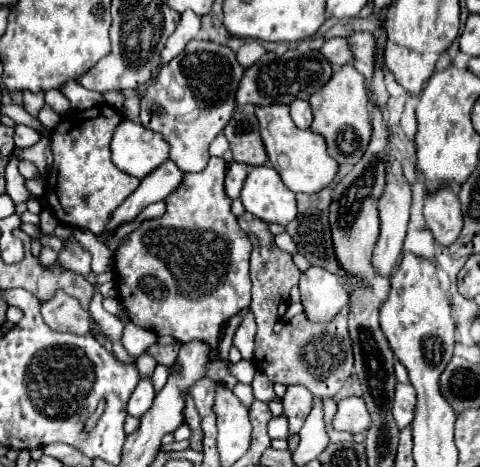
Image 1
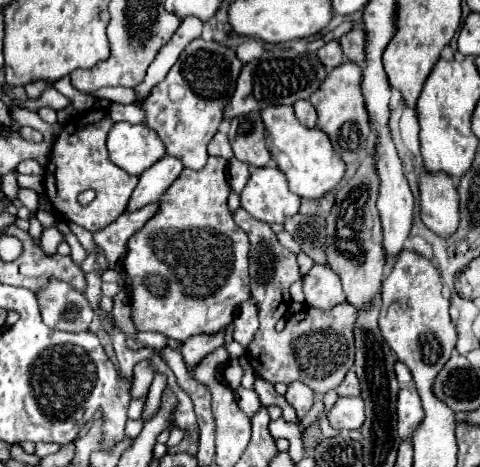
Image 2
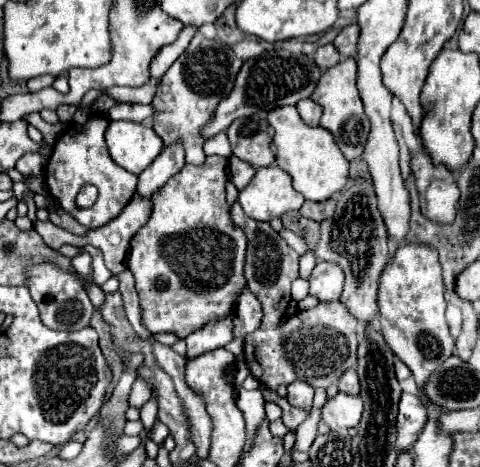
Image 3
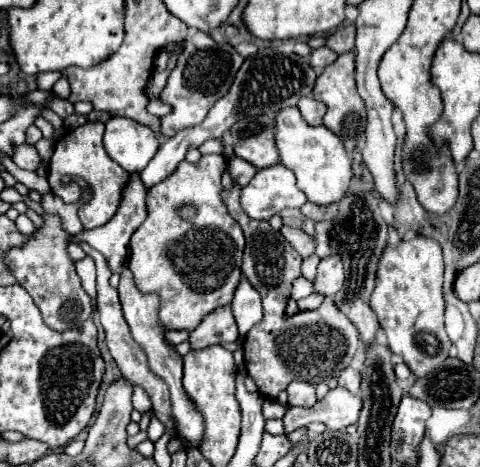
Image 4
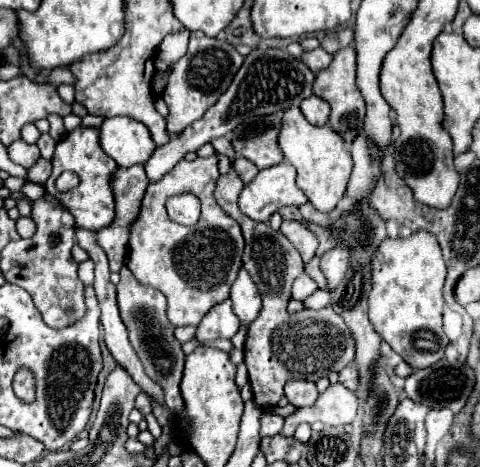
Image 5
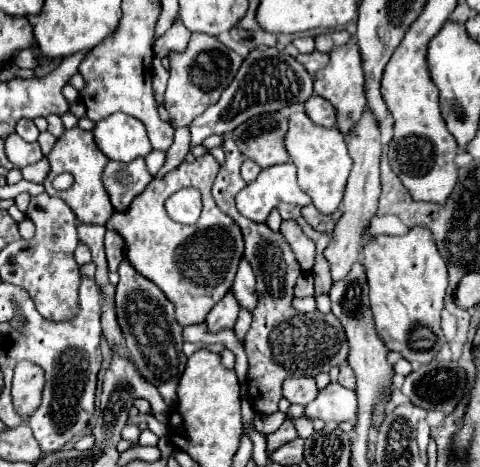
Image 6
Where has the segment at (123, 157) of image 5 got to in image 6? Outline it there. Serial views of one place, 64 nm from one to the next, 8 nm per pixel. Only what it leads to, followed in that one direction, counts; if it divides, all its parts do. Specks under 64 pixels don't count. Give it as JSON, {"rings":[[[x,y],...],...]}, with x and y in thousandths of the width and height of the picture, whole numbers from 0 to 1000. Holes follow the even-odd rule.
{"rings":[[[233,244],[208,257],[192,287],[204,317],[229,343],[267,351],[292,334],[304,338],[317,325],[300,266],[267,244]]]}

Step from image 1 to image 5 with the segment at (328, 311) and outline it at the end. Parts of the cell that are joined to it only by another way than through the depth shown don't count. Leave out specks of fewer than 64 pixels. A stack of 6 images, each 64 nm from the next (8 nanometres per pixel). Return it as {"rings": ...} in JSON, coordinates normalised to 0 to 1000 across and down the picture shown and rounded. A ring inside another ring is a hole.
{"rings":[[[700,527],[696,535],[683,535],[667,552],[667,578],[683,600],[679,621],[688,621],[688,625],[700,621],[700,608],[708,608],[708,600],[717,600],[717,587],[725,578],[725,531]]]}

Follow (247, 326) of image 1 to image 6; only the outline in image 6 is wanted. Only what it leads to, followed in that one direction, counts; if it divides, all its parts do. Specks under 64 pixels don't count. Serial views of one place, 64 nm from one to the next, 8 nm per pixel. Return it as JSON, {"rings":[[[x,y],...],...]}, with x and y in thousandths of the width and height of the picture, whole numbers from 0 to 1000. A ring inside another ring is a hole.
{"rings":[[[508,552],[500,561],[483,625],[488,625],[488,634],[492,634],[504,664],[529,668],[529,660],[538,651],[538,634],[533,634],[533,617],[529,617],[529,582],[525,582],[521,565]]]}

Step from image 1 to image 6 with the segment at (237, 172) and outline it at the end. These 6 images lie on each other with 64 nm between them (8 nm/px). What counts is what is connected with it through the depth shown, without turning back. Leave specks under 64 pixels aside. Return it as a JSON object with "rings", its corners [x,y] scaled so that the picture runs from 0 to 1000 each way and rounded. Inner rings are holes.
{"rings":[[[508,343],[508,351],[504,351],[504,381],[513,385],[513,390],[525,390],[525,385],[533,385],[533,377],[542,373],[542,355],[533,351],[533,347],[525,347],[525,343]]]}

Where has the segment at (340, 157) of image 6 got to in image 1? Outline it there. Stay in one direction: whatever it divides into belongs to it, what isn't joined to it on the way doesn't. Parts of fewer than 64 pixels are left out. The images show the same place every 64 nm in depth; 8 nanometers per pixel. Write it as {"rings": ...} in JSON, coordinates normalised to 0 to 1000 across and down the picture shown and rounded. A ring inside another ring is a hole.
{"rings":[[[583,223],[529,227],[529,244],[542,261],[542,291],[558,325],[558,347],[608,411],[654,415],[696,385],[704,368],[704,351],[683,334],[679,300],[654,287],[650,278],[617,274],[600,244],[600,227],[583,227]]]}

